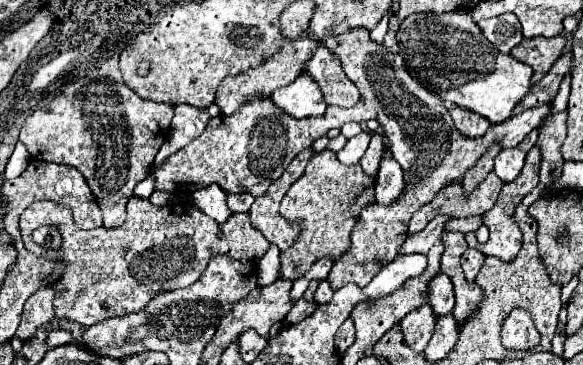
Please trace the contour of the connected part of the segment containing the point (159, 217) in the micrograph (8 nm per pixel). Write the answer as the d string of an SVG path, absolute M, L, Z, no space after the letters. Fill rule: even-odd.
M128 199L128 217L120 227L98 227L80 231L72 225L72 213L50 201L30 205L20 217L20 233L28 251L66 261L64 275L54 285L56 317L68 317L84 327L136 313L158 293L190 287L204 273L212 253L224 253L246 265L256 265L268 251L268 239L250 225L250 213L232 213L218 225L194 205L152 205L150 199ZM56 223L62 233L60 253L44 249L32 241L32 231L40 225Z

